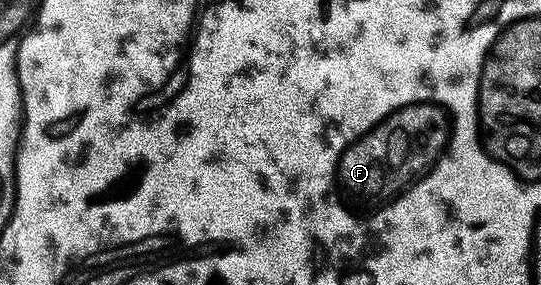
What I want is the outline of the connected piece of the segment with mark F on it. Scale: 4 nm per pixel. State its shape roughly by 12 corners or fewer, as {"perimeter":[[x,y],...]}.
{"perimeter":[[408,97],[360,129],[328,197],[372,221],[456,141],[456,109]]}

